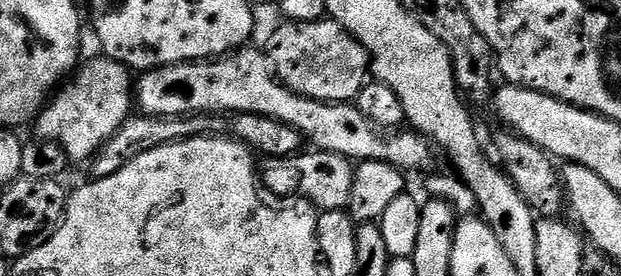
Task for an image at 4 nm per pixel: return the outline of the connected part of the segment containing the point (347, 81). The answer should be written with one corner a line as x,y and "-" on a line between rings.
331,20
285,21
272,34
266,53
276,65
278,76
294,93
319,102
351,103
359,99
370,82
370,59
366,48
353,34

